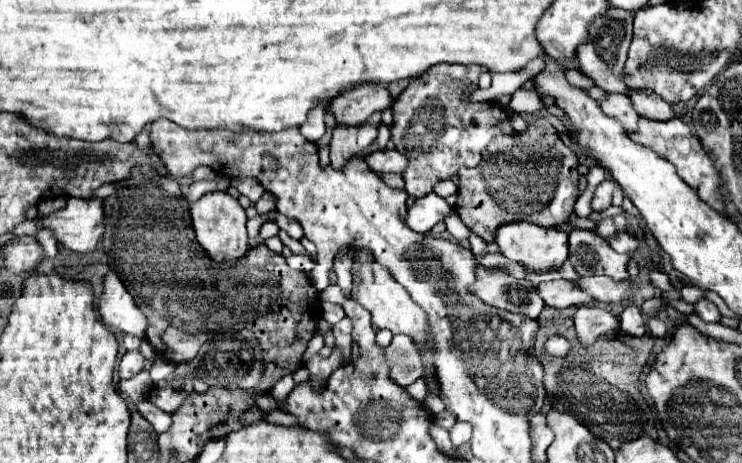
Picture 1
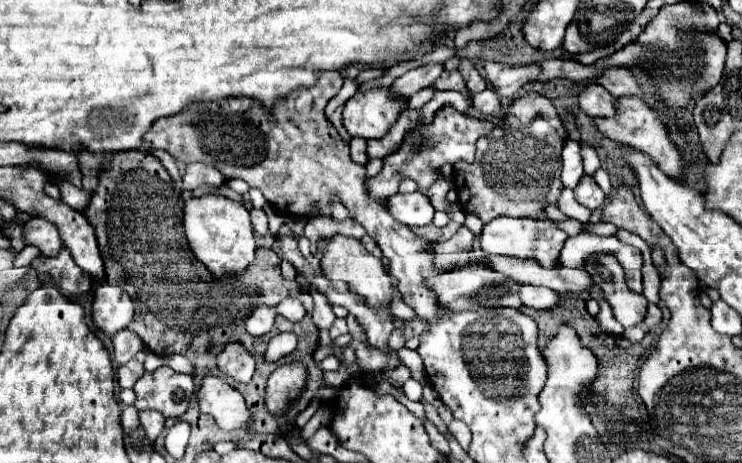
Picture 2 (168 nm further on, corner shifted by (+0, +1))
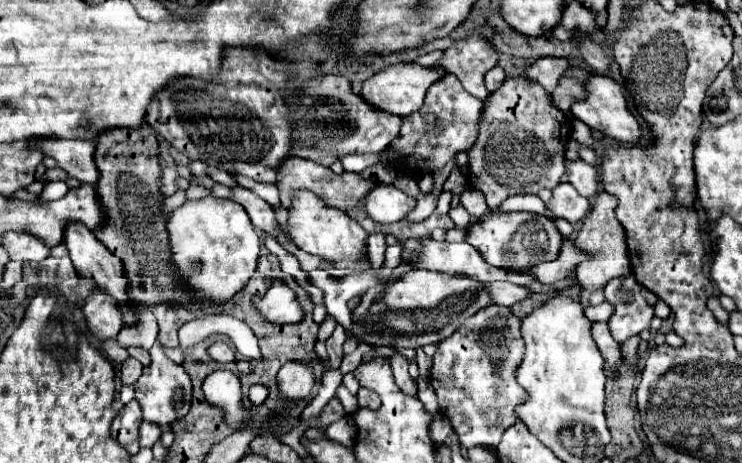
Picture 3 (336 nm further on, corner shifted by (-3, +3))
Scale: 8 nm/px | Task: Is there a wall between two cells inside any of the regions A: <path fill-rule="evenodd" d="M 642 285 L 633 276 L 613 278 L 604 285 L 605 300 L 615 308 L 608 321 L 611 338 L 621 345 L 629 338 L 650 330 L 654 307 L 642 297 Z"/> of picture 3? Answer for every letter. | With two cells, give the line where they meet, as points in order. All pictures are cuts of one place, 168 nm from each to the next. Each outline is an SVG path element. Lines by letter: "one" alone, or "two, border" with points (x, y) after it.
A: one

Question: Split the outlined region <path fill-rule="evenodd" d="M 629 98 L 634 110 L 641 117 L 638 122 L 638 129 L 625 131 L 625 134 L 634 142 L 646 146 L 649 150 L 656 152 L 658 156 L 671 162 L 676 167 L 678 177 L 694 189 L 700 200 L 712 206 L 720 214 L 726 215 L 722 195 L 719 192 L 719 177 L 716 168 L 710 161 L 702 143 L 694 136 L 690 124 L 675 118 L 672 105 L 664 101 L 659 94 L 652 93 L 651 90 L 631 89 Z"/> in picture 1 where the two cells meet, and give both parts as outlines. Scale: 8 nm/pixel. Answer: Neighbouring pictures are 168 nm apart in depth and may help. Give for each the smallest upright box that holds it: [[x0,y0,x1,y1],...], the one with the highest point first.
[[629,89,675,122],[625,117,726,215]]

